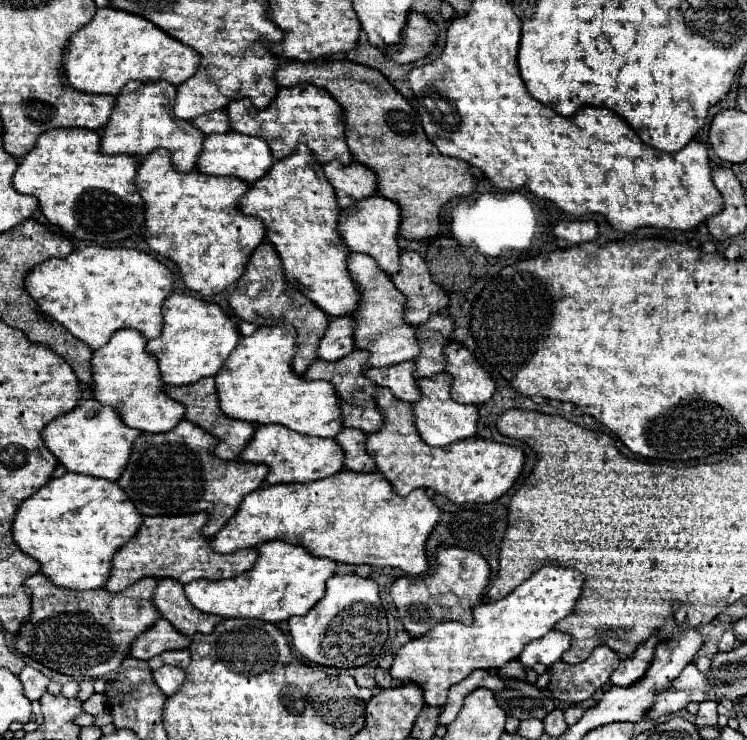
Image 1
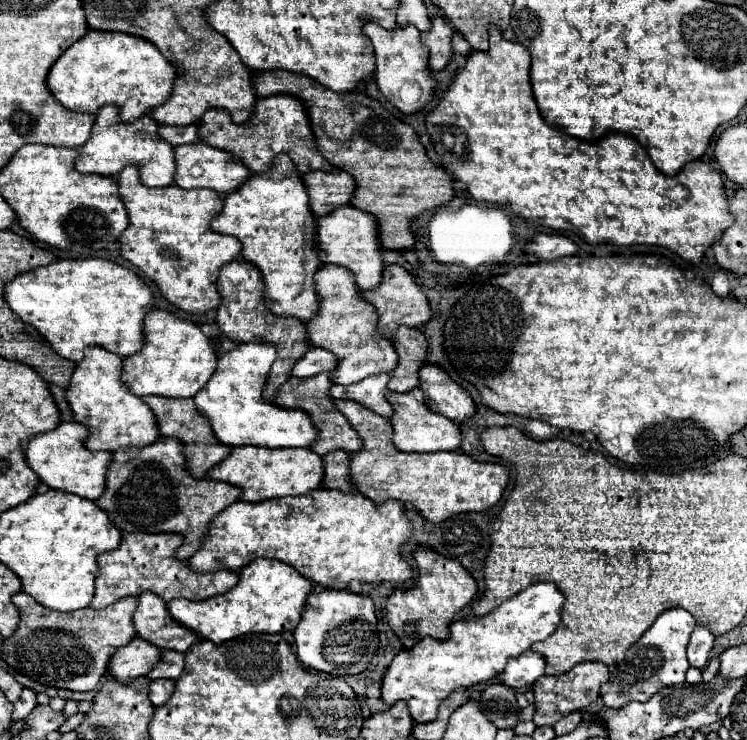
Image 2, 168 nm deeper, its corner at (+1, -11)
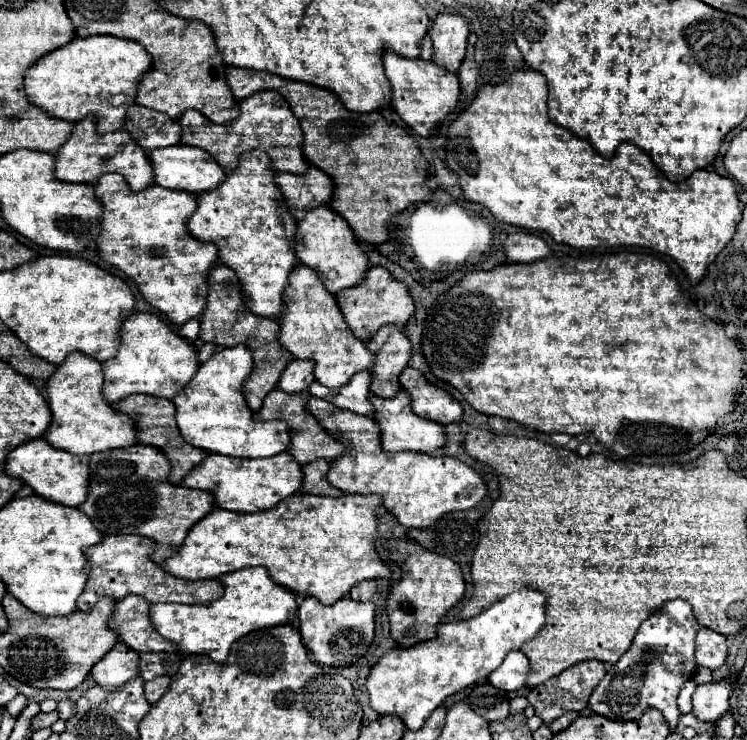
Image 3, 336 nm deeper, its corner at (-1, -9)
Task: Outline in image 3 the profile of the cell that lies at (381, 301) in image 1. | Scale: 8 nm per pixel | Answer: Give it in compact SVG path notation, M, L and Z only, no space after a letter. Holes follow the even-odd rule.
M299 264L291 272L289 286L285 290L285 302L287 306L279 318L279 342L295 358L315 360L317 382L321 382L327 388L339 388L345 382L349 382L353 374L373 368L377 356L365 346L365 342L353 336L341 314L335 294L325 290L325 284L321 282L321 276L317 276L315 270L309 270L307 266Z

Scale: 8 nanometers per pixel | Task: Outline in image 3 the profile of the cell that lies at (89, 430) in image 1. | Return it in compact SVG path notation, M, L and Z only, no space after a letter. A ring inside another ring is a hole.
M45 438L27 440L7 454L5 470L11 476L23 478L39 496L61 502L65 506L79 506L85 502L85 490L89 490L89 456L75 456L71 452L57 450Z

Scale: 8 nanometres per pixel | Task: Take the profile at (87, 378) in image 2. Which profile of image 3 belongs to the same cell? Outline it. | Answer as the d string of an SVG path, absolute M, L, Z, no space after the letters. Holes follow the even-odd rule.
M73 352L63 364L59 364L53 378L49 378L47 382L53 420L45 438L51 446L57 446L59 450L67 450L71 454L95 454L135 444L129 418L123 418L123 414L117 414L117 410L113 410L113 406L101 394L101 388L103 368L95 358Z

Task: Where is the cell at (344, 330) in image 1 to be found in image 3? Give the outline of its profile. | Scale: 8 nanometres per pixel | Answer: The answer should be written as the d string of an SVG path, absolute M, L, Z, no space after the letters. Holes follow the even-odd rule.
M291 360L287 364L287 370L279 378L279 388L289 392L289 394L295 394L295 392L307 390L313 380L315 380L313 378L313 362L309 362L309 360Z

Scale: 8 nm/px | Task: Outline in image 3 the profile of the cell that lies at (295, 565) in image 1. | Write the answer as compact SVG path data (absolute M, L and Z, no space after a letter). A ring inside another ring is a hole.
M253 566L225 574L219 578L225 592L209 604L153 604L151 622L155 630L177 644L181 654L207 654L215 662L225 662L229 648L241 636L289 622L289 614L297 612L297 596L269 578L263 566Z

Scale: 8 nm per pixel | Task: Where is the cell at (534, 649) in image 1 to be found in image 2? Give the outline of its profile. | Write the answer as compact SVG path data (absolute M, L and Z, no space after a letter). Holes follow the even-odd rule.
M527 650L519 654L515 660L509 660L505 670L501 672L501 682L519 690L525 686L531 686L539 676L543 676L545 660L543 656Z

